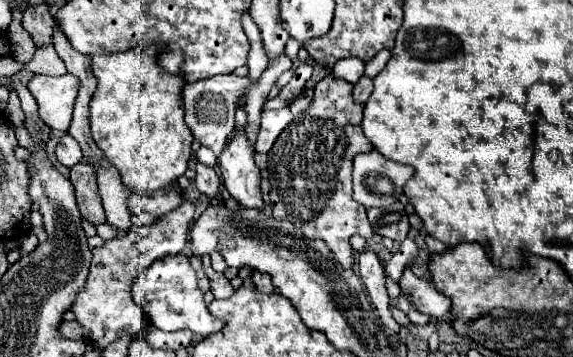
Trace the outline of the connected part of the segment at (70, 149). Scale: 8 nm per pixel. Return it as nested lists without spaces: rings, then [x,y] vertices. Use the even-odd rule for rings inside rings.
[[[63,135],[63,137],[59,139],[59,145],[57,145],[57,149],[55,149],[55,157],[57,157],[57,161],[59,161],[63,167],[67,167],[67,169],[71,169],[73,165],[77,165],[77,163],[83,159],[81,147],[79,147],[77,141],[75,141],[73,137],[69,137],[69,135]]]

